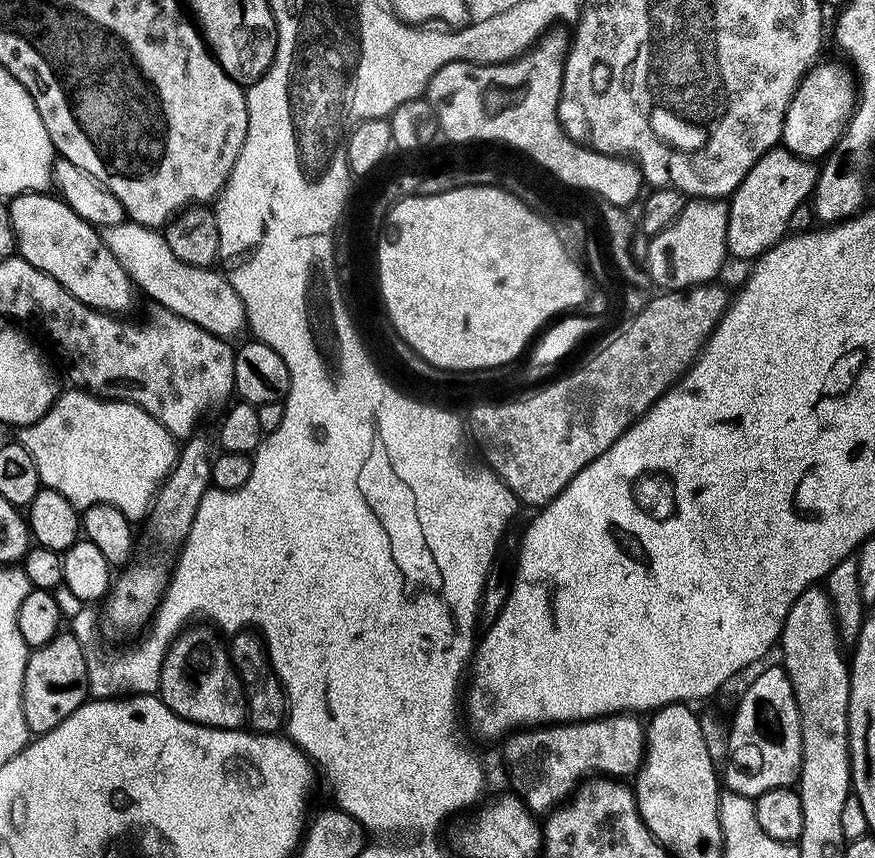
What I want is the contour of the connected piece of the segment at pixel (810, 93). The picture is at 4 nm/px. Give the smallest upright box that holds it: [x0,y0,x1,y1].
[782,62,856,162]

